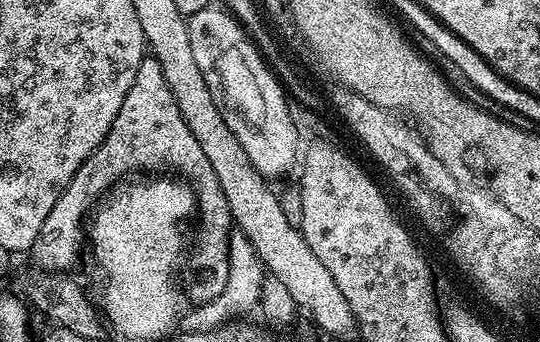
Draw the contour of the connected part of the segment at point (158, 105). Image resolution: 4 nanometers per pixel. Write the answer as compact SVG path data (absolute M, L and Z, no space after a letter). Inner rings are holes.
M144 56L141 67L137 67L137 79L133 79L133 87L129 87L129 95L125 95L125 103L121 103L121 111L117 111L117 119L113 119L113 127L109 127L109 135L81 163L77 175L61 191L61 199L53 203L53 211L49 211L49 216L45 223L41 223L41 231L37 231L37 239L31 244L29 257L36 261L38 268L43 271L71 271L71 268L79 261L79 252L85 249L85 222L92 212L93 206L110 190L118 186L126 173L139 175L142 169L159 169L164 165L167 169L176 169L178 176L186 181L195 190L195 204L197 206L197 221L200 221L199 234L194 234L193 244L189 249L189 265L196 269L192 275L191 282L185 285L185 293L188 298L192 297L192 302L204 303L217 299L221 291L225 291L225 283L229 279L229 263L233 259L231 253L231 229L233 233L233 222L229 203L225 199L225 191L221 191L221 183L217 179L217 171L213 171L213 166L209 164L209 159L205 156L205 151L201 151L201 143L193 139L193 131L181 119L181 111L177 111L177 99L173 99L173 91L169 91L169 83L165 83L165 74L161 71L161 63L153 56Z

